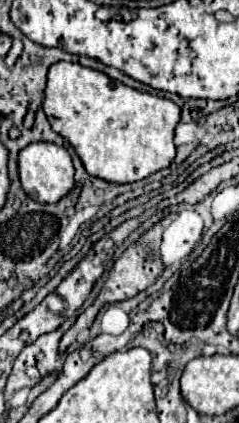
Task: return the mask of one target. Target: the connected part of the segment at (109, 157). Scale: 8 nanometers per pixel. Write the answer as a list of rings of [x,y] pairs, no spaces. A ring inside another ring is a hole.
[[[67,61],[51,65],[43,111],[53,131],[69,139],[87,173],[107,183],[145,179],[175,159],[173,135],[181,109],[171,99],[131,89],[101,71]]]

